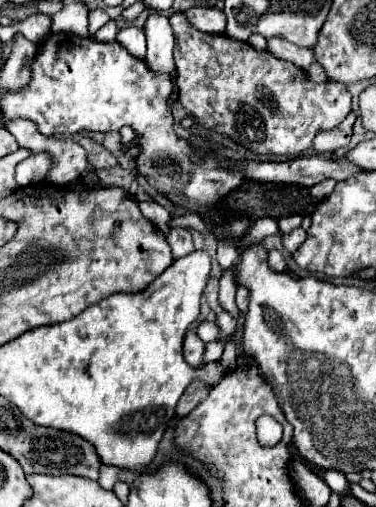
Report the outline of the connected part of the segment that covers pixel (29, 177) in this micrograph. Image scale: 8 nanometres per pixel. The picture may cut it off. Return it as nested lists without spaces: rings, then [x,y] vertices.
[[[38,152],[32,154],[30,158],[26,158],[24,162],[20,162],[16,166],[16,182],[20,186],[30,186],[30,184],[38,184],[54,166],[54,160],[48,152]]]

